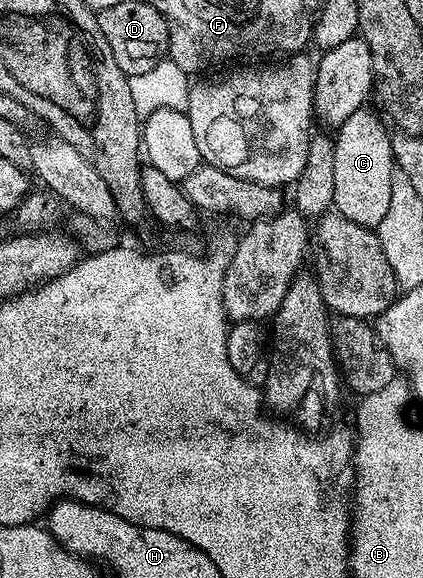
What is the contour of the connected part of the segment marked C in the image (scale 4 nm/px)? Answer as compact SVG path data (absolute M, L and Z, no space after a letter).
M365 105L349 116L334 132L333 207L340 215L362 227L378 228L381 217L389 213L391 182L397 164L391 148L388 124Z

